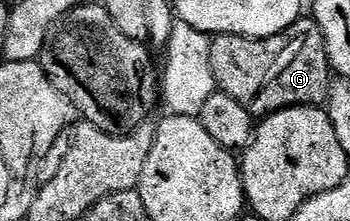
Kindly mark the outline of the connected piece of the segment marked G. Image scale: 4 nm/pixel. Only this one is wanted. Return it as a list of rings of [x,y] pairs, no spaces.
[[[299,18],[292,24],[288,32],[290,40],[275,53],[274,60],[270,64],[262,63],[259,67],[252,60],[246,59],[256,47],[255,40],[246,39],[243,35],[213,36],[210,44],[210,61],[217,90],[228,93],[228,97],[240,101],[240,105],[244,105],[244,109],[248,109],[248,113],[255,117],[265,117],[286,107],[322,107],[330,95],[332,72],[322,30],[318,28],[317,23],[306,19]]]

